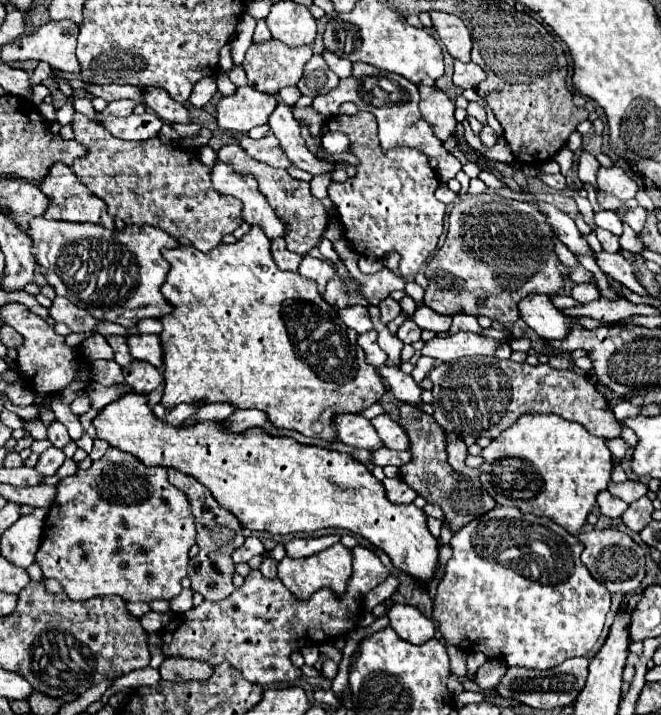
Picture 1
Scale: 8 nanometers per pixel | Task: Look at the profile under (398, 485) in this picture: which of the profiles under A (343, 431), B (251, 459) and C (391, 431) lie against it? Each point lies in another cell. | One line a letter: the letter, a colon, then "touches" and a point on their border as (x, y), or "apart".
A: apart
B: touches (389, 499)
C: apart

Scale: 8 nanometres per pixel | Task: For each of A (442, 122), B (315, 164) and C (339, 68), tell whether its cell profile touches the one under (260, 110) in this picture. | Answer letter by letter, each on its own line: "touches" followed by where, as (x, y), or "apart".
A: apart
B: touches (272, 111)
C: apart

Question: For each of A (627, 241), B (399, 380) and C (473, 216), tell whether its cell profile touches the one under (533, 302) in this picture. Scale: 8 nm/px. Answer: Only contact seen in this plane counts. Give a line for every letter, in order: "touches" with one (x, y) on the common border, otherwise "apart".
A: apart
B: apart
C: touches (528, 294)

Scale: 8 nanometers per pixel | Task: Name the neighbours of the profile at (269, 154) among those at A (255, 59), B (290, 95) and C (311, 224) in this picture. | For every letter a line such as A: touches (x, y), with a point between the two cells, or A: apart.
A: apart
B: apart
C: touches (259, 159)

